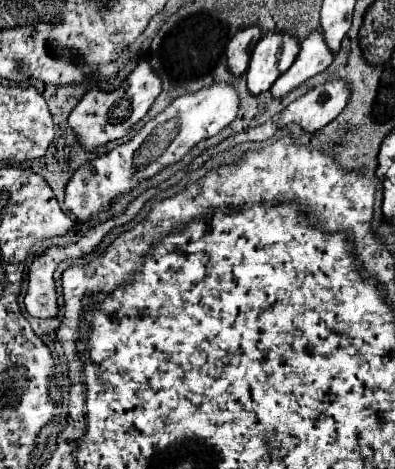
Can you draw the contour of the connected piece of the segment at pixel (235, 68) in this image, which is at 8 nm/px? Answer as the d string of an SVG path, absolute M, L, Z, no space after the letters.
M246 28L240 30L228 44L226 48L226 58L228 58L228 70L232 76L242 76L248 68L252 50L256 42L260 40L262 32L258 28Z

